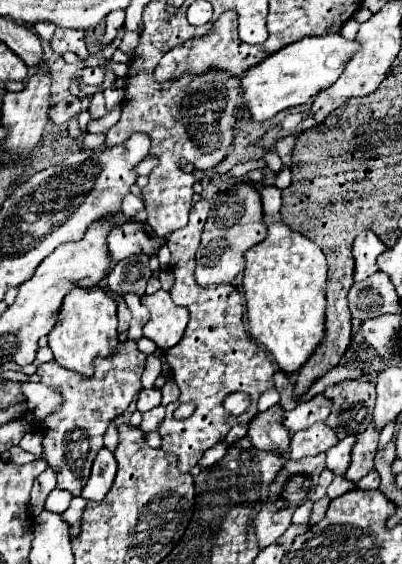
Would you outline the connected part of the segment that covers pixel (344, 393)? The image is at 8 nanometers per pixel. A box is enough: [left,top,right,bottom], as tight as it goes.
[323,380,375,440]

